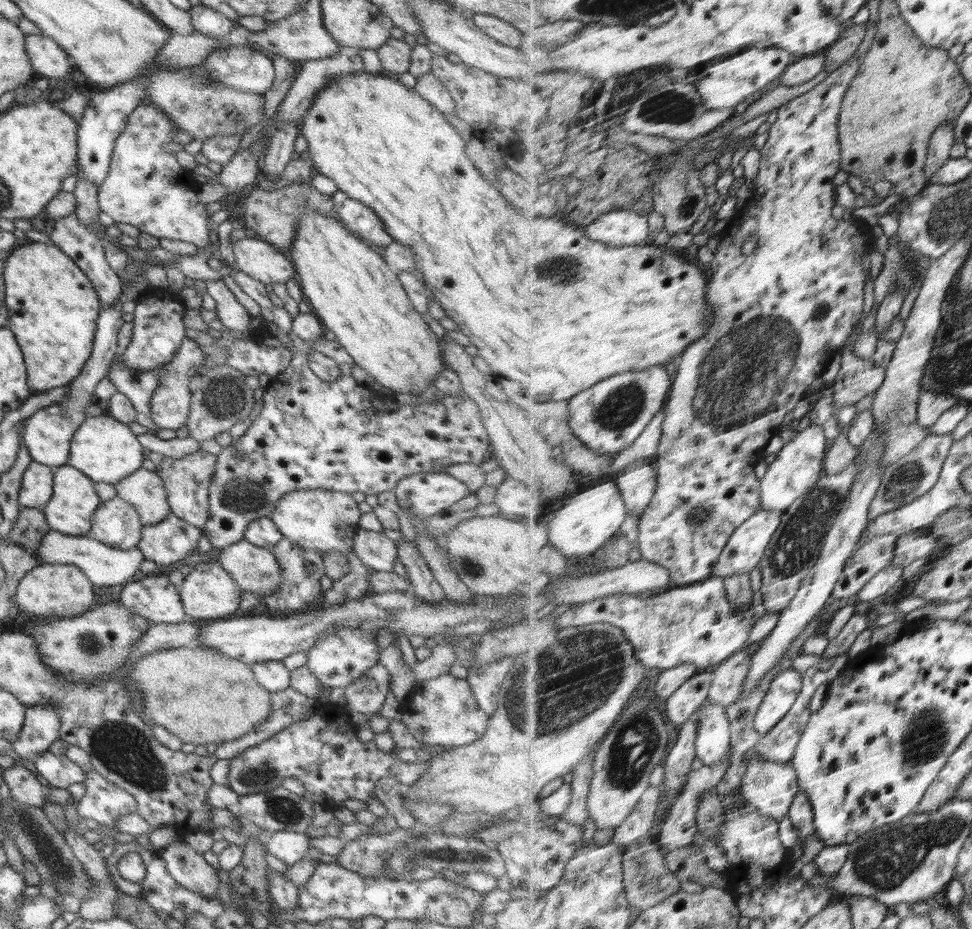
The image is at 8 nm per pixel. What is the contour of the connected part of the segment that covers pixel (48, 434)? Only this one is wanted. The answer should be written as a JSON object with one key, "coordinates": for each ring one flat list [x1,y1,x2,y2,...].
{"coordinates":[[121,294,119,302,108,308,102,308,99,312,92,354,82,367,80,374,68,385,69,388,72,388,70,394,59,403,40,408,25,420,25,429,22,431,23,441,34,461,53,469,67,464,73,434,87,418,87,406,97,401,95,397,96,385,108,375,108,369,118,354,117,332,125,323,122,319,124,313,122,303,126,300,127,298]]}

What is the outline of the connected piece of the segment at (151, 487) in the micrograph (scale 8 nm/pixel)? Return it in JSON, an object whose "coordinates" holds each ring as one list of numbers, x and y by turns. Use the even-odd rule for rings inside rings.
{"coordinates":[[139,468,119,480,114,488,118,497,134,506,143,526,158,524,171,512,163,480,156,471]]}

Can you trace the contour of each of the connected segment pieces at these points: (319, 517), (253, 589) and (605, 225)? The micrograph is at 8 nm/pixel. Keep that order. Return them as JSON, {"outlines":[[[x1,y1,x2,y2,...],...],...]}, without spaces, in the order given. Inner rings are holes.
{"outlines":[[[310,489,284,493,269,516,284,537,294,545,319,552,334,551,345,556,352,551,353,538,359,528,359,504,347,492]],[[246,539,220,549,222,552,216,562,232,576,242,592,256,594,260,604,264,604,263,598,280,590,283,581,281,568,269,549]],[[618,210,618,212,604,213,600,220,590,224,588,236,616,247,646,245,650,243,651,223,648,215,634,210]]]}

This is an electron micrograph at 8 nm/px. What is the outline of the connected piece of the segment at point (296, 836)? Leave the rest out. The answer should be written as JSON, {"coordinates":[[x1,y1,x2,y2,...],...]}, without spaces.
{"coordinates":[[278,831,269,833,264,845,279,860,294,865,307,856,309,839,306,833]]}

